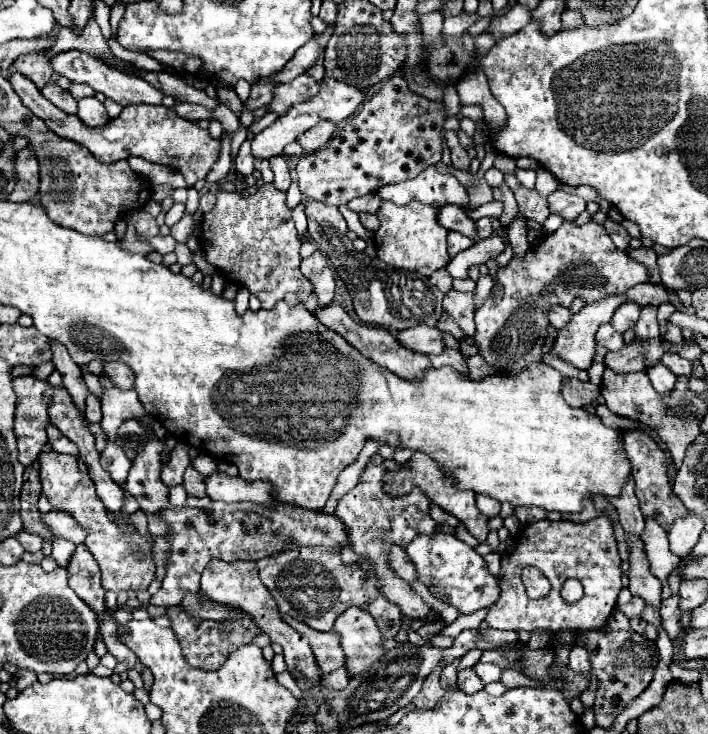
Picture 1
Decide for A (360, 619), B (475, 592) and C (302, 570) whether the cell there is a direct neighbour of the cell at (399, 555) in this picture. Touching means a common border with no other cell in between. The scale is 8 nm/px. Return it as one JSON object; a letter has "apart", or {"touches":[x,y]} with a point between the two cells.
{"A":"apart","B":{"touches":[412,563]},"C":"apart"}

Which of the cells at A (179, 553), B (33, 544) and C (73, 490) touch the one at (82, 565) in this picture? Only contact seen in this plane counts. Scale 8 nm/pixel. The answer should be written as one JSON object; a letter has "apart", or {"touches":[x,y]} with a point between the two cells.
{"A":"apart","B":"apart","C":{"touches":[97,565]}}

